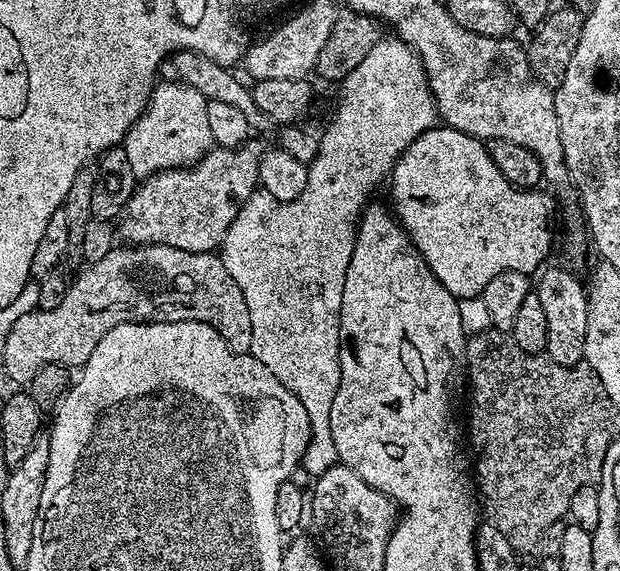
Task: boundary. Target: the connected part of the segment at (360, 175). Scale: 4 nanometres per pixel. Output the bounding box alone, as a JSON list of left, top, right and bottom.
[220,38,436,478]

